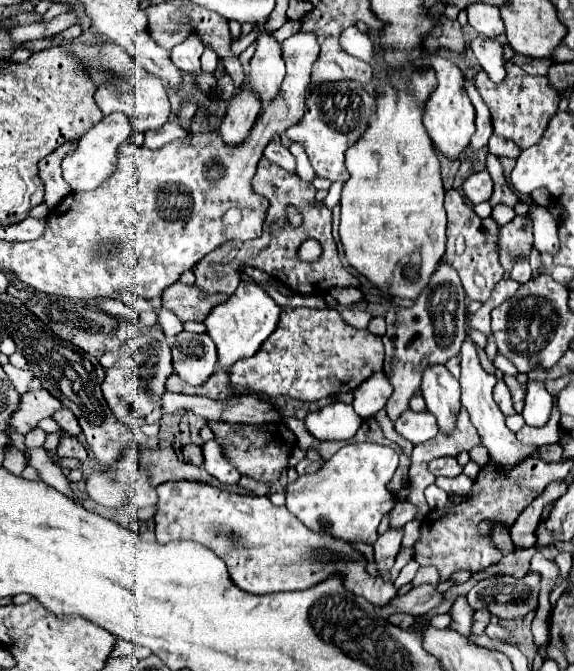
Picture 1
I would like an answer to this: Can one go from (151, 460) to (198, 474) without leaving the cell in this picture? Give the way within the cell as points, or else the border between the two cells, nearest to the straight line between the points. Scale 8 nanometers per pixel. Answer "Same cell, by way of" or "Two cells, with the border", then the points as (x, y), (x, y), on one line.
Same cell, by way of (174, 465)

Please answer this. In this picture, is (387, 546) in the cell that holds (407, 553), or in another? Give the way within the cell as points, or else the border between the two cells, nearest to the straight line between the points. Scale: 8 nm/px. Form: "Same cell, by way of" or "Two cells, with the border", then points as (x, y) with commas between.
Two cells, with the border (387, 576), (391, 568), (393, 567), (395, 559), (397, 558), (397, 555), (399, 554), (402, 546)

